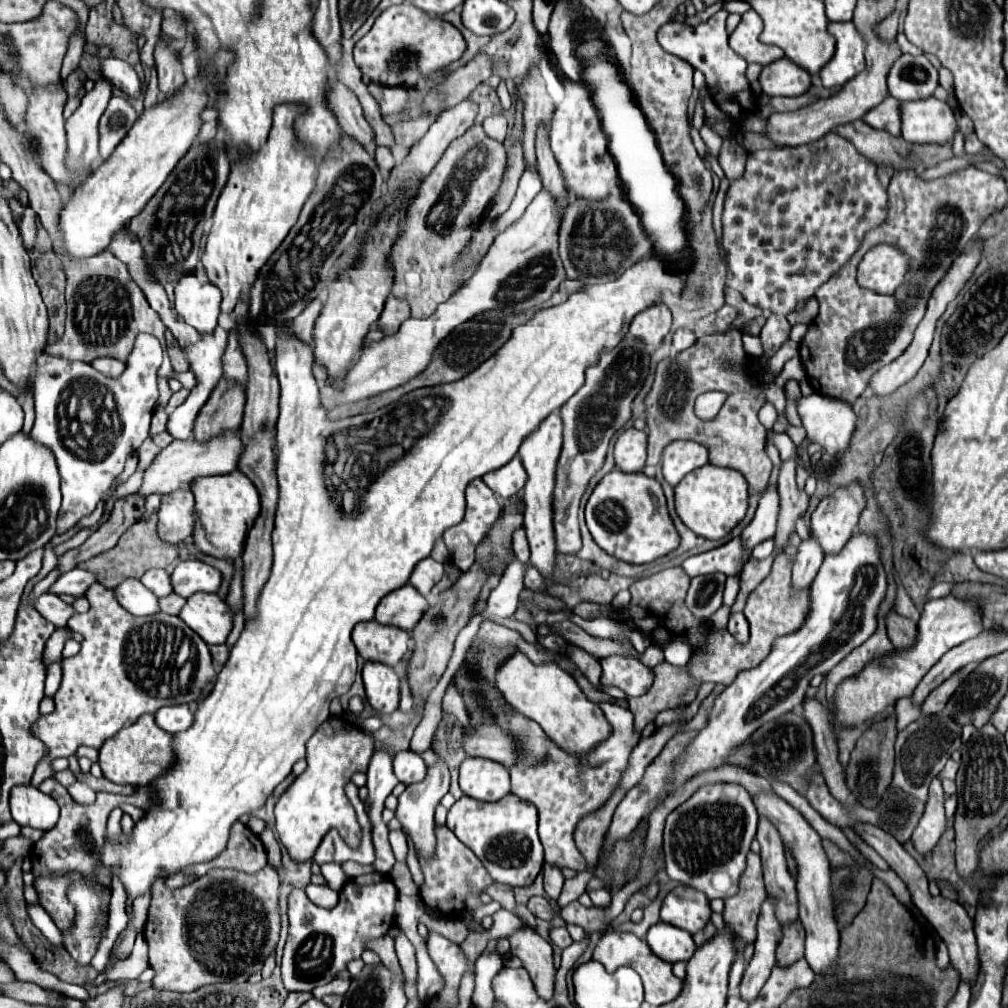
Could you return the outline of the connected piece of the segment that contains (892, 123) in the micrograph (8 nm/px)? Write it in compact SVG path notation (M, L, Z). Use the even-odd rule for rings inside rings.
M888 96L880 106L866 112L862 120L876 130L886 130L892 136L900 136L900 110L898 108L900 108L898 100Z

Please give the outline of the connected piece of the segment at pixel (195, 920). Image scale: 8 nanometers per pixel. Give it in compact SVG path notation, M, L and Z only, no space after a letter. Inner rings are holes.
M266 864L256 874L214 868L208 874L176 890L170 890L164 880L156 880L152 884L152 902L144 926L144 938L150 948L150 968L156 972L150 982L152 988L170 992L194 992L206 984L246 982L250 974L260 972L264 960L274 952L278 944L278 888L280 876L270 864Z

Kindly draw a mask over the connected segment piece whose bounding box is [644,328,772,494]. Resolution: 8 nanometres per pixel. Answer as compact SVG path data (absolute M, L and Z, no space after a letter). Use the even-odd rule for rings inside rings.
M736 328L726 330L722 334L698 338L692 348L660 360L656 366L656 380L652 384L652 390L648 392L644 400L646 434L648 434L648 462L646 464L658 466L664 446L668 446L670 442L694 440L708 448L710 464L736 468L746 478L750 494L762 494L768 486L772 462L764 450L766 428L758 420L758 410L766 404L762 384L756 372L746 372L746 370L752 370L752 362L754 360L744 352L742 332ZM708 390L726 392L728 398L716 418L702 422L694 414L694 400L696 396ZM722 432L726 432L724 444L710 442L708 436L722 438Z

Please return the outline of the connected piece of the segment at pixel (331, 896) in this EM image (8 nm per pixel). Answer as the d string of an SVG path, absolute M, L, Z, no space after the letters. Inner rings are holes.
M308 884L306 886L306 896L322 906L322 908L332 908L338 902L338 892L334 892L330 886L316 886L316 884Z

